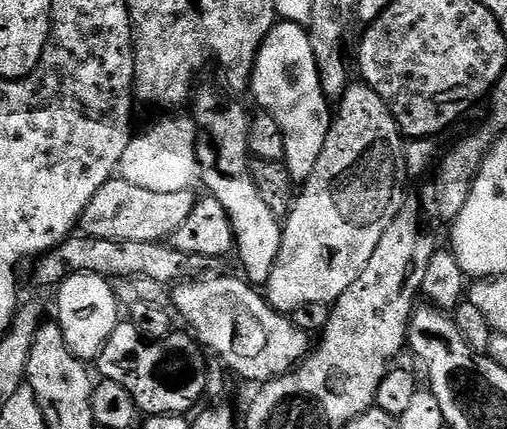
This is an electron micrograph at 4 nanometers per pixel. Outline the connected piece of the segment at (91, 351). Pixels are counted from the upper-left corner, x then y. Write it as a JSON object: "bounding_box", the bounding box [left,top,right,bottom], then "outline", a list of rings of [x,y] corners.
{"bounding_box":[56,275,121,361],"outline":[[[75,275],[60,284],[56,295],[56,307],[60,310],[58,322],[66,337],[66,345],[77,357],[95,361],[106,345],[110,333],[121,323],[120,303],[112,292],[113,284],[102,275]]]}

